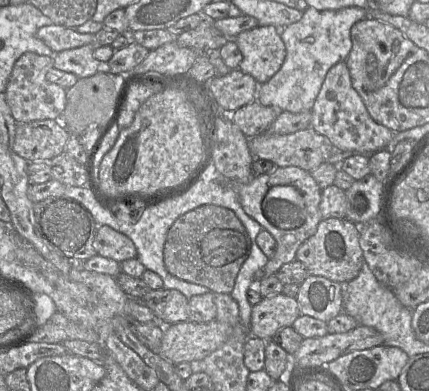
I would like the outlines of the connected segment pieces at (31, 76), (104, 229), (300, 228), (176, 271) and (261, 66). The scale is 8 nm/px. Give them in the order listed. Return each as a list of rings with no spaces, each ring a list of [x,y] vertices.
[[[32,52],[22,54],[15,62],[5,90],[6,102],[17,124],[40,120],[60,120],[66,106],[66,91],[61,86],[47,81],[46,74],[53,68],[53,59]]]
[[[101,225],[94,239],[97,255],[119,263],[137,257],[134,243],[124,234],[107,225]]]
[[[276,167],[272,172],[252,179],[247,184],[224,181],[237,192],[241,205],[276,240],[276,252],[255,274],[255,285],[261,279],[275,275],[285,264],[296,260],[298,248],[313,236],[321,222],[319,205],[322,190],[310,172],[299,167]]]
[[[208,204],[180,216],[170,227],[164,245],[164,265],[180,280],[207,287],[213,293],[230,294],[250,251],[249,233],[237,215],[231,209]]]
[[[258,26],[235,38],[243,55],[239,68],[254,77],[258,84],[271,79],[285,60],[286,48],[279,29],[275,26]]]

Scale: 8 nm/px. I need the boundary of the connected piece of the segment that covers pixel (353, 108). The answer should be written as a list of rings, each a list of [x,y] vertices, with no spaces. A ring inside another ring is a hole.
[[[345,61],[338,62],[327,72],[311,113],[310,128],[326,137],[337,152],[370,155],[385,149],[395,133],[371,118],[362,99],[352,86]]]

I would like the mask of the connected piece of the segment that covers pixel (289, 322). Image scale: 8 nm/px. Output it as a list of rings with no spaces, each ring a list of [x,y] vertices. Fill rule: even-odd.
[[[283,294],[262,298],[252,306],[250,336],[269,341],[282,328],[291,327],[300,315],[296,298]]]

